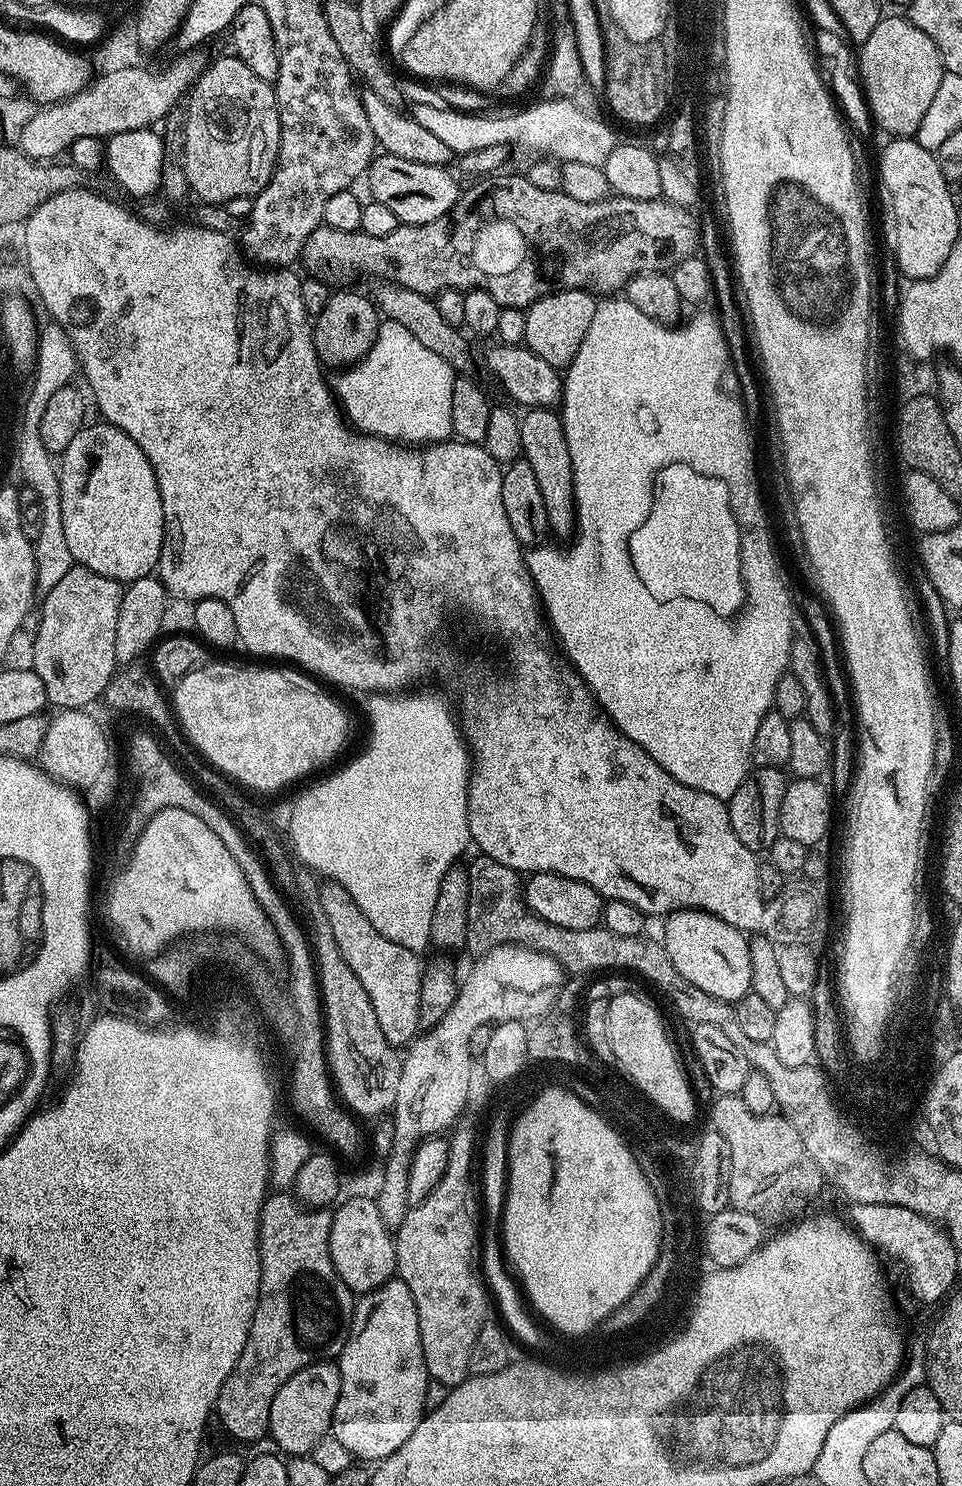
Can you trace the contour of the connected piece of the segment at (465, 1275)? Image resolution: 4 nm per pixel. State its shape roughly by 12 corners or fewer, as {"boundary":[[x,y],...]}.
{"boundary":[[470,1129],[394,1232],[429,1380],[468,1379],[490,1318]]}

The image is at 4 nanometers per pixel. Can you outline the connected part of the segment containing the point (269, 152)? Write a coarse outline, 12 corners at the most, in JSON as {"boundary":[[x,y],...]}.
{"boundary":[[235,54],[186,100],[197,201],[256,197],[278,158],[275,87]]}

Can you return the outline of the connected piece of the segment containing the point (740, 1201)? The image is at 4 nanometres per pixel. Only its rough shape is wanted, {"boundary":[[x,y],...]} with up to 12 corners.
{"boundary":[[714,1102],[730,1146],[729,1205],[795,1221],[826,1184],[798,1130]]}

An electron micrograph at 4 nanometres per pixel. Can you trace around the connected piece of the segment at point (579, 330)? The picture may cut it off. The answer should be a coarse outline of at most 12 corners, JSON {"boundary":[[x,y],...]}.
{"boundary":[[551,292],[524,313],[524,344],[567,369],[594,322],[593,293]]}

